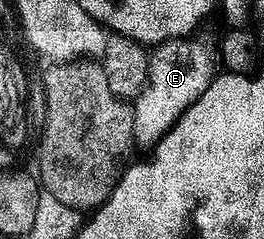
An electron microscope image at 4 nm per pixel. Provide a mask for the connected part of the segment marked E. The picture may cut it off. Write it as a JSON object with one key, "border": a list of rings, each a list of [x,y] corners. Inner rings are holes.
{"border":[[[178,38],[176,40],[166,40],[163,44],[154,45],[150,49],[148,62],[147,83],[140,90],[139,95],[134,97],[133,111],[135,113],[135,121],[133,122],[133,130],[135,131],[135,143],[140,149],[154,149],[155,145],[162,140],[164,134],[174,126],[177,121],[185,114],[185,110],[189,110],[191,104],[196,104],[199,95],[206,90],[212,80],[217,75],[215,69],[215,60],[211,57],[211,52],[196,38]]]}

